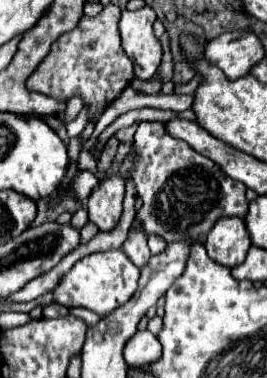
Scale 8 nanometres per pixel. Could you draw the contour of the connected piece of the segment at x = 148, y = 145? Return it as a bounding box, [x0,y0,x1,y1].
[120,121,248,243]

